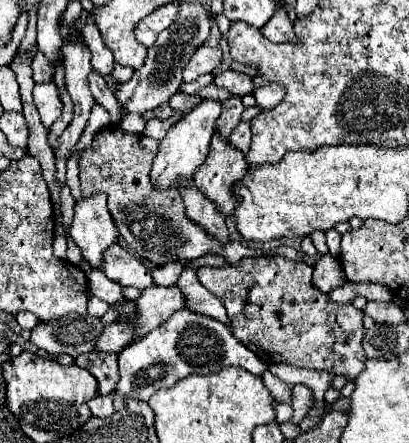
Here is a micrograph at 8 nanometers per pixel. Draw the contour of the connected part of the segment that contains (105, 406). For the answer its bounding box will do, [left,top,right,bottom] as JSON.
[88,394,114,418]

